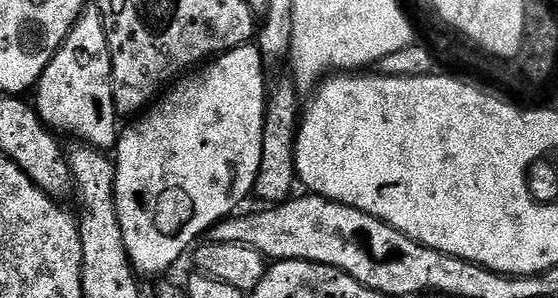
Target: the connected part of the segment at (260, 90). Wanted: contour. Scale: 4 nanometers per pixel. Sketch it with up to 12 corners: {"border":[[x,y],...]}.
{"border":[[252,43],[120,129],[113,201],[138,277],[254,195]]}

